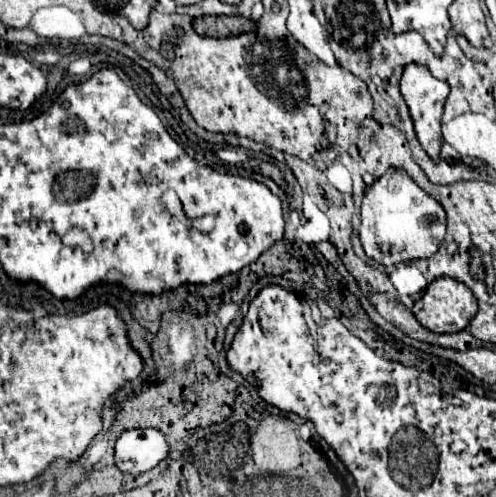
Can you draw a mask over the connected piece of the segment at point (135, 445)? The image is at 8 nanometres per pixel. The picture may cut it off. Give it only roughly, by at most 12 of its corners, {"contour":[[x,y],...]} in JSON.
{"contour":[[153,427],[127,429],[115,441],[115,465],[143,473],[169,455]]}

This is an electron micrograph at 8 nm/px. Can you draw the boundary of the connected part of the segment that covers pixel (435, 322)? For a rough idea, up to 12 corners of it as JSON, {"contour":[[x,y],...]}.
{"contour":[[451,277],[427,285],[417,321],[457,333],[477,313],[471,289]]}

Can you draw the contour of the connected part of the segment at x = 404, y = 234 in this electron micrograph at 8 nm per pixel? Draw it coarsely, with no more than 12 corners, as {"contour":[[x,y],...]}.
{"contour":[[403,169],[367,187],[359,237],[383,265],[439,249],[443,207]]}

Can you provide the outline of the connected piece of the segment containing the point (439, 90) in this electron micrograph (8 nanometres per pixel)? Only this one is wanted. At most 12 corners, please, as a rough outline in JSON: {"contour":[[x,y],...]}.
{"contour":[[409,63],[401,95],[421,147],[439,161],[449,85]]}

